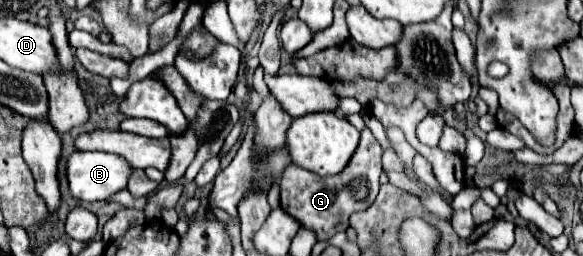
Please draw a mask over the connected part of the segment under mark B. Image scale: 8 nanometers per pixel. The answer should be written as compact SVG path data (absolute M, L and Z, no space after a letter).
M73 152L67 158L67 182L73 198L81 202L97 202L107 200L107 196L115 194L119 188L127 186L127 178L131 174L131 166L117 154L107 152Z

